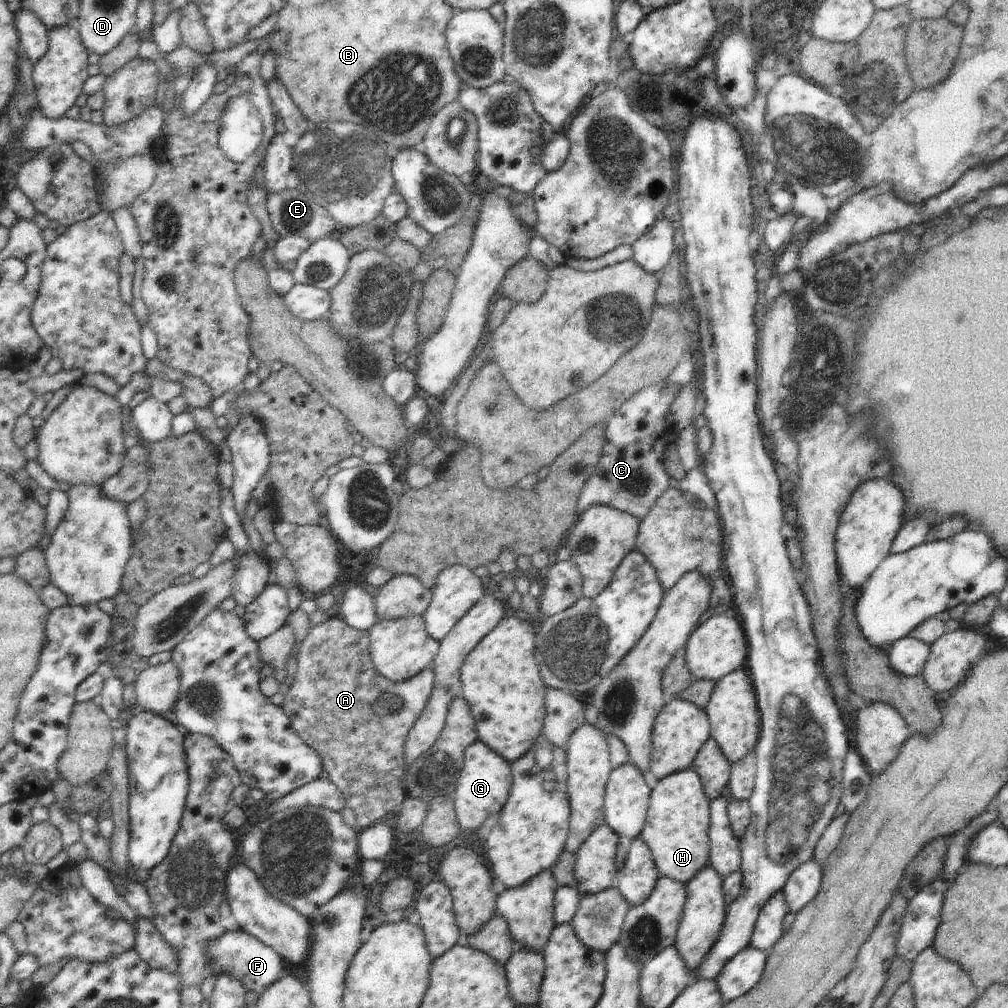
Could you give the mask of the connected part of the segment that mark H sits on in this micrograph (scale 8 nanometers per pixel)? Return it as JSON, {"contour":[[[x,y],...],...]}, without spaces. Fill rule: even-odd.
{"contour":[[[691,767],[658,780],[649,799],[646,823],[638,838],[650,848],[660,877],[669,877],[686,884],[709,864],[710,804],[711,799],[705,794],[700,776]]]}

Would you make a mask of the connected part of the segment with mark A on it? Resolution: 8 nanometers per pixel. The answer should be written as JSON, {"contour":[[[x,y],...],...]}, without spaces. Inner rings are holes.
{"contour":[[[331,616],[327,622],[311,628],[301,642],[297,653],[298,672],[295,682],[286,692],[283,712],[288,716],[291,728],[300,739],[310,746],[323,761],[323,768],[356,815],[356,830],[364,831],[383,821],[390,812],[396,811],[405,800],[403,776],[406,768],[404,744],[418,718],[432,697],[435,686],[433,665],[422,670],[408,681],[394,683],[381,676],[372,665],[369,652],[369,632],[350,627],[339,616]]]}

